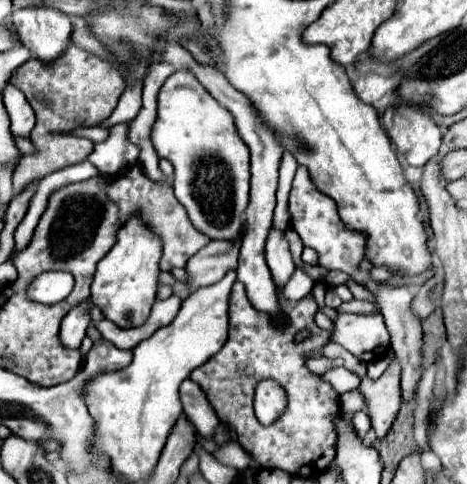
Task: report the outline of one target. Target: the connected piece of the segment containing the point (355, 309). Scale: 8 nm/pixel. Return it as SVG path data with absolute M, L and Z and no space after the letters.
M352 299L349 302L343 302L338 311L354 314L370 314L374 313L376 306L366 300Z

